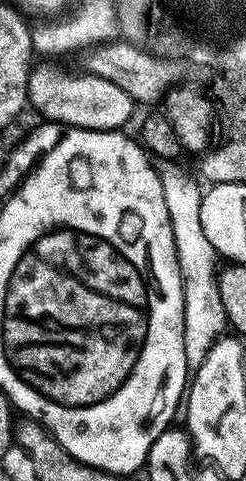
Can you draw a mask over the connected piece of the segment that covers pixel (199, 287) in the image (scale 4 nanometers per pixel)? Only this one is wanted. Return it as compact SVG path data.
M170 160L159 161L162 173L162 198L166 198L166 210L170 214L170 226L174 230L174 246L178 254L178 266L184 287L184 349L189 369L196 369L206 362L206 354L214 342L225 335L228 315L222 306L222 294L218 294L218 257L210 238L202 234L202 198L204 192L194 181L176 171Z

